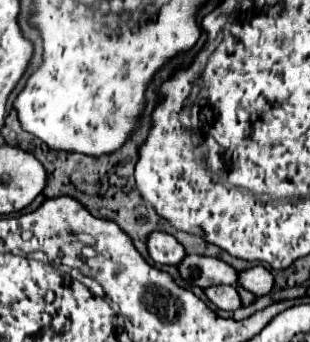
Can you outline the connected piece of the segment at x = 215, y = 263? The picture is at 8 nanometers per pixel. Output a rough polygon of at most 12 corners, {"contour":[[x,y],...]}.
{"contour":[[188,255],[178,265],[202,289],[236,285],[238,271],[216,257]]}

